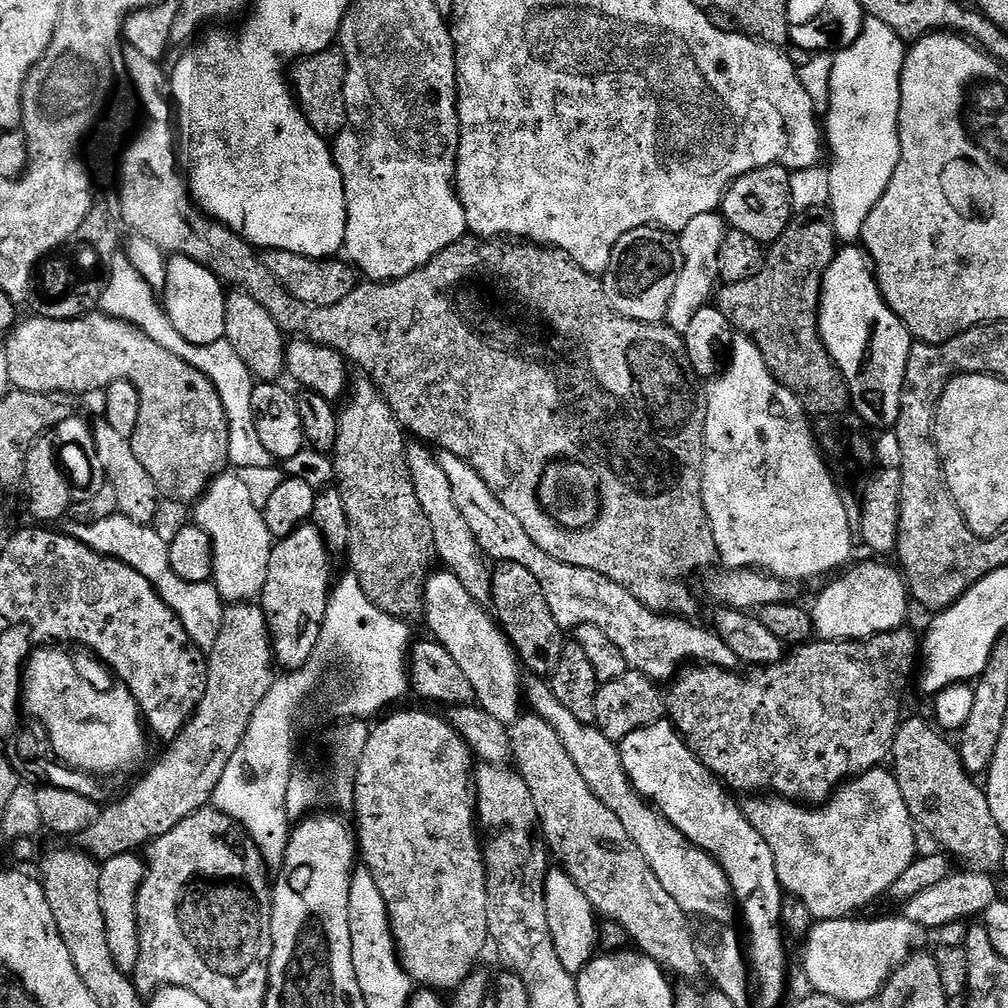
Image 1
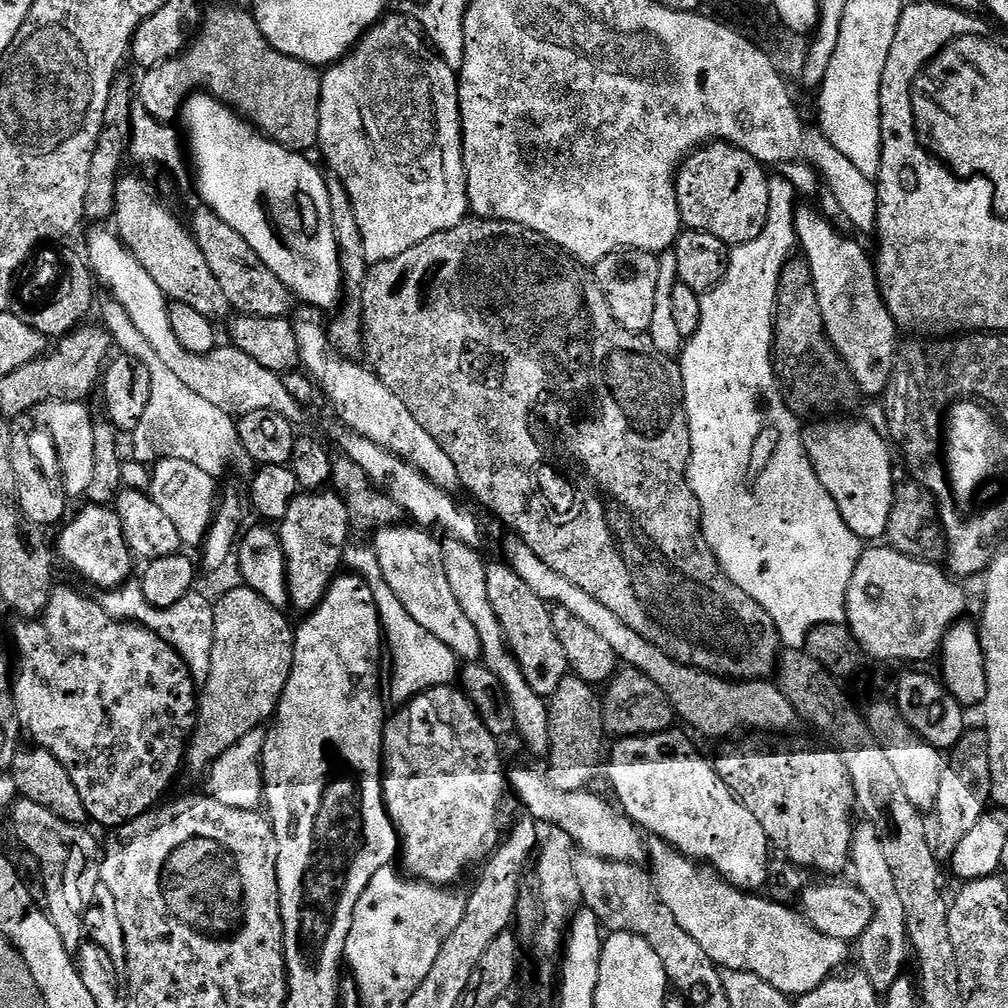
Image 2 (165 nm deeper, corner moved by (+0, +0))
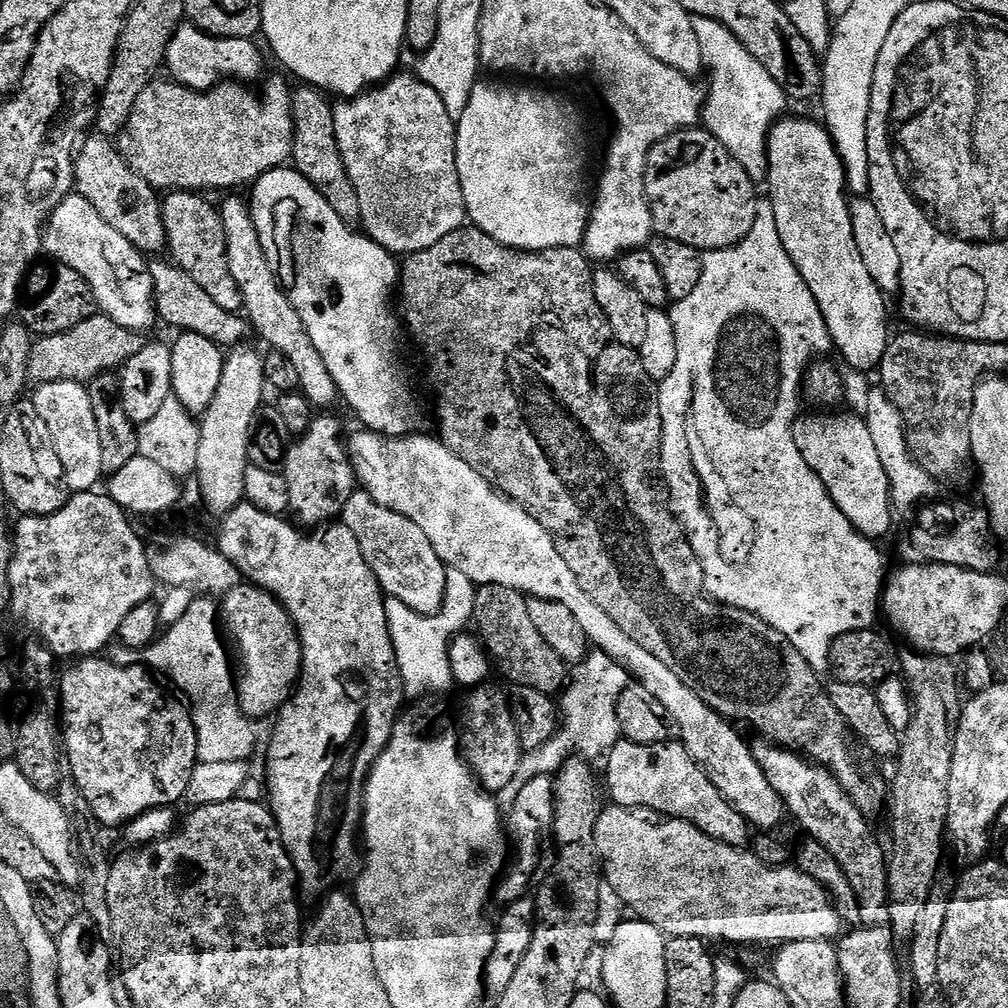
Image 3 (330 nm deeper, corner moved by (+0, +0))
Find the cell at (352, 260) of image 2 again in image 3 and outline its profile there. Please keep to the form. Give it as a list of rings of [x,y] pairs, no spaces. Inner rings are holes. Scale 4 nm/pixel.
[[[300,86],[292,97],[292,116],[296,119],[296,142],[292,147],[291,163],[305,176],[311,187],[318,189],[330,202],[330,206],[352,226],[360,219],[358,190],[350,182],[350,174],[338,146],[338,134],[334,134],[334,107],[328,104],[329,97],[315,86]]]

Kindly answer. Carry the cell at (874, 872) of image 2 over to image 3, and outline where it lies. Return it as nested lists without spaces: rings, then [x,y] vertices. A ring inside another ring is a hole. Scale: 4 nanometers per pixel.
[[[763,738],[757,739],[757,744],[751,745],[752,757],[758,762],[762,774],[766,774],[766,782],[774,786],[774,790],[784,800],[785,809],[789,813],[796,815],[796,820],[808,831],[807,835],[813,840],[817,840],[834,858],[838,858],[838,866],[850,878],[850,886],[854,886],[854,894],[860,903],[860,918],[865,925],[872,926],[881,919],[888,903],[888,865],[886,863],[885,849],[880,849],[880,844],[876,841],[876,836],[872,833],[869,817],[863,816],[858,810],[856,803],[848,797],[848,791],[836,780],[835,774],[827,768],[820,767],[819,764],[803,757],[798,752],[790,748],[782,748],[779,744],[771,743]]]

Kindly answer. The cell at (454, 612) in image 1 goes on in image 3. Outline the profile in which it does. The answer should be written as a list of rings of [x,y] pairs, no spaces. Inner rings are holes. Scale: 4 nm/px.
[[[358,490],[350,502],[346,502],[342,522],[354,530],[354,538],[358,538],[358,546],[362,546],[370,570],[389,597],[404,602],[420,615],[439,613],[446,594],[449,569],[438,558],[434,546],[430,546],[430,538],[426,538],[410,518],[374,502],[369,492]]]

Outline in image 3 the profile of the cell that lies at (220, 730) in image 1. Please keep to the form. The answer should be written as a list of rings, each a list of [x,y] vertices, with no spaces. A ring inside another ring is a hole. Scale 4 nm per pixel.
[[[241,582],[219,601],[218,619],[238,661],[236,691],[244,715],[257,718],[279,713],[300,679],[302,662],[300,636],[288,611],[265,588]]]

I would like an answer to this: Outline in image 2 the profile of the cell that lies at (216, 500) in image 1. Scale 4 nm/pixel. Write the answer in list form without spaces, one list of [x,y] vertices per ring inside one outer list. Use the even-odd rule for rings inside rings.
[[[159,459],[155,462],[151,473],[151,498],[162,506],[162,510],[168,515],[170,522],[174,522],[174,526],[178,526],[181,545],[203,545],[213,517],[216,515],[218,480],[188,461]]]

